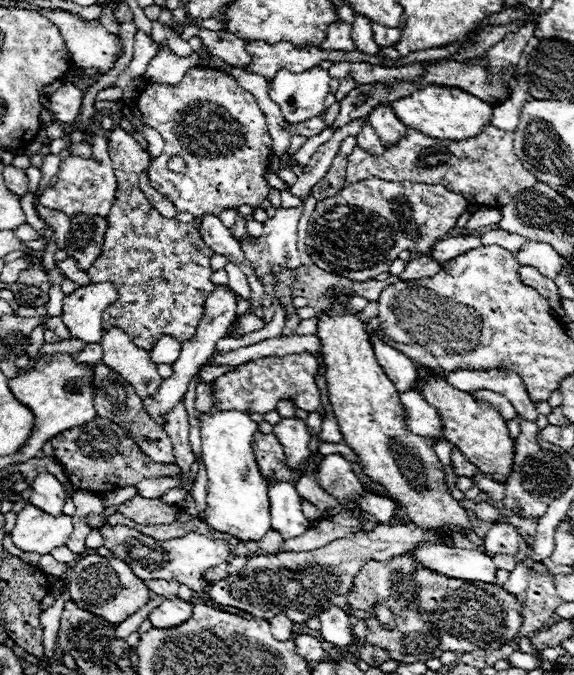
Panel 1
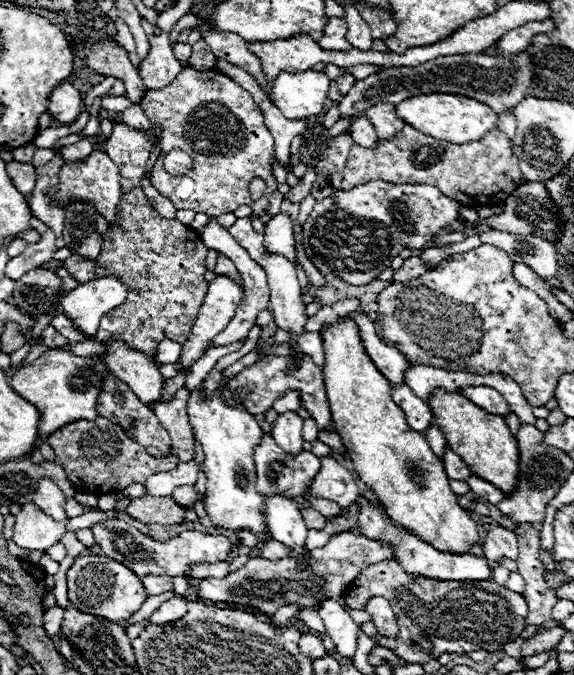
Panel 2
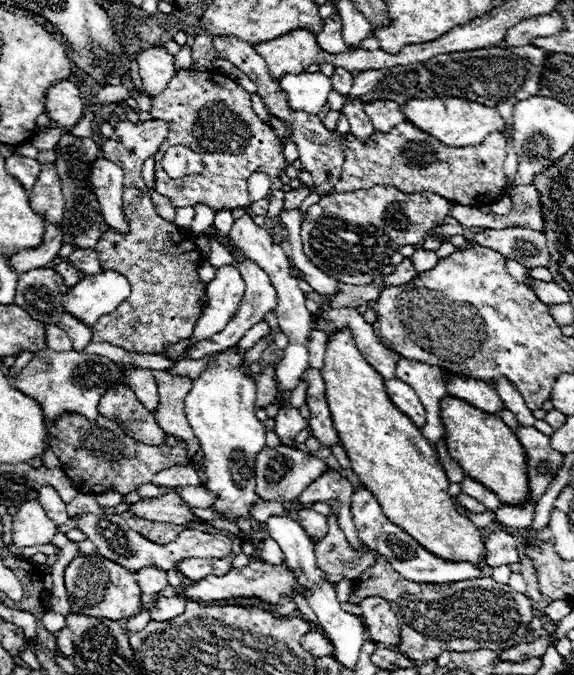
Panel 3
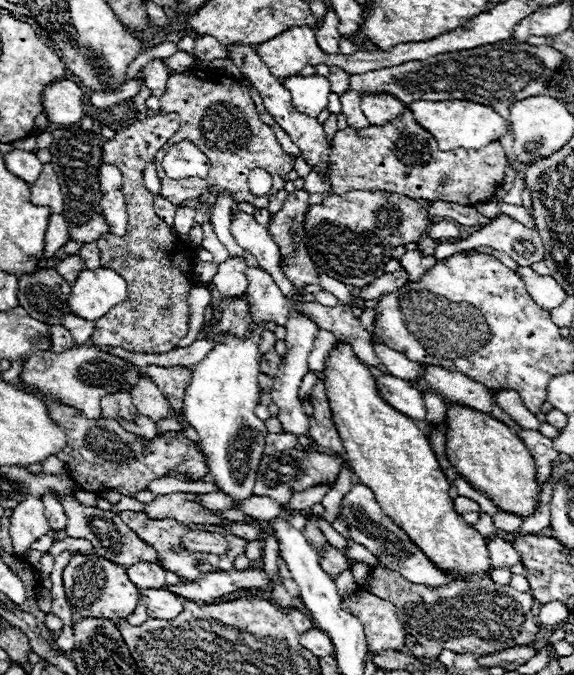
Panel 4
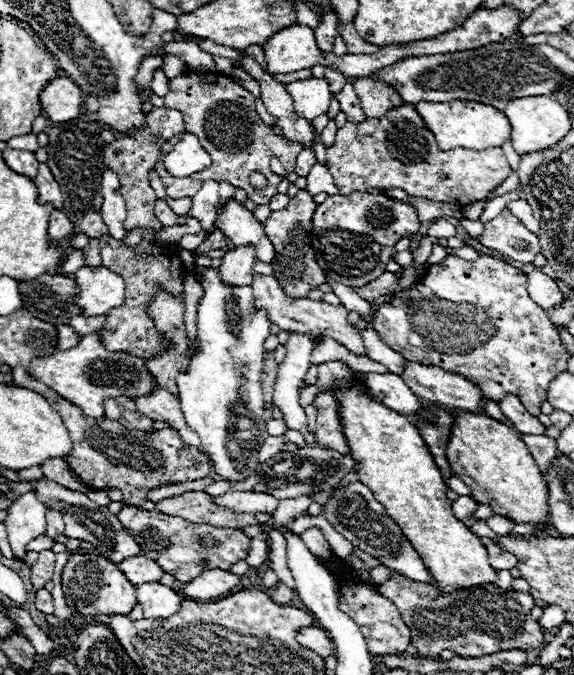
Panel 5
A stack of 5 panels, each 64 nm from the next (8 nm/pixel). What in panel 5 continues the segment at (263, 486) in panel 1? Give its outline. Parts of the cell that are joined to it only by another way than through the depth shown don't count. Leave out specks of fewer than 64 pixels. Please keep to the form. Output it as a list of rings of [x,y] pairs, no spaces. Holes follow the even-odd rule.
[[[208,268],[208,272],[202,278],[204,298],[198,306],[198,342],[200,342],[200,354],[190,360],[188,372],[178,376],[178,390],[180,390],[180,410],[186,418],[186,424],[194,428],[202,440],[202,452],[208,454],[212,460],[212,468],[218,476],[230,482],[246,480],[254,474],[258,466],[258,452],[264,440],[268,438],[266,432],[266,420],[260,418],[264,408],[264,392],[260,386],[260,374],[264,366],[264,340],[270,334],[270,320],[266,314],[258,312],[254,308],[252,288],[240,286],[240,288],[226,288],[218,280],[218,270]]]

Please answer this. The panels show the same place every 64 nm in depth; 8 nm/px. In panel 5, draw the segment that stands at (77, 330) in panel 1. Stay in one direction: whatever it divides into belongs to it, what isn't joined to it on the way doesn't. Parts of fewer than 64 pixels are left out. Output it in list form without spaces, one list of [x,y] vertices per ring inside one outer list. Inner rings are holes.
[[[84,266],[74,280],[78,286],[74,304],[80,306],[84,316],[102,316],[124,302],[124,280],[110,268]]]

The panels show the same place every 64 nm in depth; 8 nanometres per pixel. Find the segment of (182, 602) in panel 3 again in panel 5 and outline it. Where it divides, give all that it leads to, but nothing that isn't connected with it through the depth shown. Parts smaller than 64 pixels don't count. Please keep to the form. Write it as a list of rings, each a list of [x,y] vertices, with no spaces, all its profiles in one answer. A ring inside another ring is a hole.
[[[162,584],[136,586],[138,604],[144,608],[144,618],[170,618],[180,610],[180,596]]]

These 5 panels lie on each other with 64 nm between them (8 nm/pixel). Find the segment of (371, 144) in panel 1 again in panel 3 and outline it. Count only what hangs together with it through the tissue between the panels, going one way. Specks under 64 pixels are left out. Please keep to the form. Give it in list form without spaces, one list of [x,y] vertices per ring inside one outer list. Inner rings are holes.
[[[346,102],[342,108],[342,114],[350,122],[350,134],[354,134],[362,144],[366,144],[370,140],[370,136],[374,134],[374,126],[370,124],[370,118],[364,114],[362,104],[360,102]]]

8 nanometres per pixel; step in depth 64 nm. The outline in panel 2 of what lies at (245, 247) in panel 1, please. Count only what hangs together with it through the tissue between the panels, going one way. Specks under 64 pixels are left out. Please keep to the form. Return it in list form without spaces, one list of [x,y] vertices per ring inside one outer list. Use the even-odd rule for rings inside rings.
[[[276,214],[272,220],[266,222],[264,228],[264,248],[270,254],[282,254],[286,260],[290,260],[294,264],[294,268],[298,270],[298,278],[300,282],[306,284],[306,274],[300,268],[298,260],[296,260],[296,238],[294,238],[294,222],[288,214]]]

